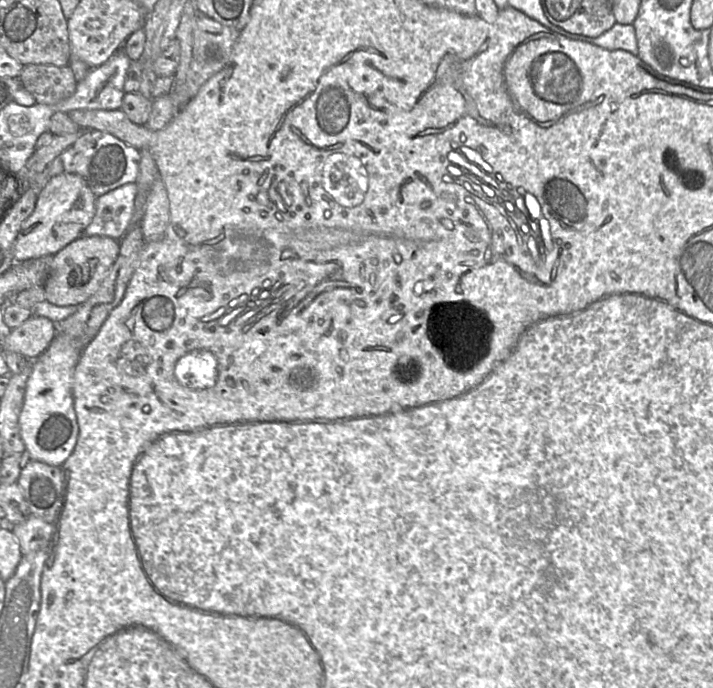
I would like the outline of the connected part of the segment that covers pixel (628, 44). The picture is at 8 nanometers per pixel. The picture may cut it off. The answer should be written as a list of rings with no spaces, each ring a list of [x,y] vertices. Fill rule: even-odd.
[[[616,22],[612,28],[598,37],[576,38],[576,40],[589,42],[608,50],[626,50],[633,55],[638,54],[636,32],[633,24],[620,24]]]

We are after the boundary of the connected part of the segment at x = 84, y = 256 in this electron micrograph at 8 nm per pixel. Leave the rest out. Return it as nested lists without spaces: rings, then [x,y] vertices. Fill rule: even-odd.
[[[81,235],[52,259],[48,276],[44,283],[45,300],[56,306],[79,305],[89,299],[99,288],[120,250],[119,240],[106,236]]]

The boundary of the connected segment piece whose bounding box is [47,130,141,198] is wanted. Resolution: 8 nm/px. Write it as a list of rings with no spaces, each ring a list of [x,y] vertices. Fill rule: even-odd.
[[[83,130],[76,142],[48,165],[47,173],[50,177],[62,173],[77,174],[98,198],[124,184],[136,182],[140,160],[141,151],[138,148],[114,135],[99,130]]]

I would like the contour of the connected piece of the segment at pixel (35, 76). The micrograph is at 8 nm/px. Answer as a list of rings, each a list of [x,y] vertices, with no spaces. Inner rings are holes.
[[[24,65],[18,79],[21,86],[32,94],[36,103],[49,106],[71,97],[77,85],[69,65]]]

